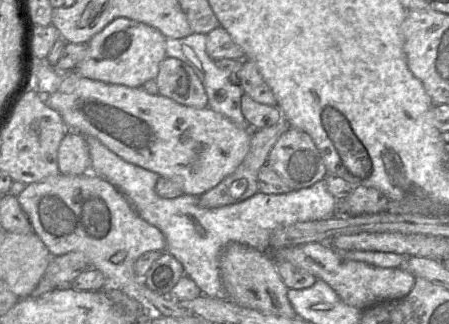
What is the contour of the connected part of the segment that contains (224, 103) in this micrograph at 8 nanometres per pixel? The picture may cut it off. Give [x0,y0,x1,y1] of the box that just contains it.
[166,33,250,129]

